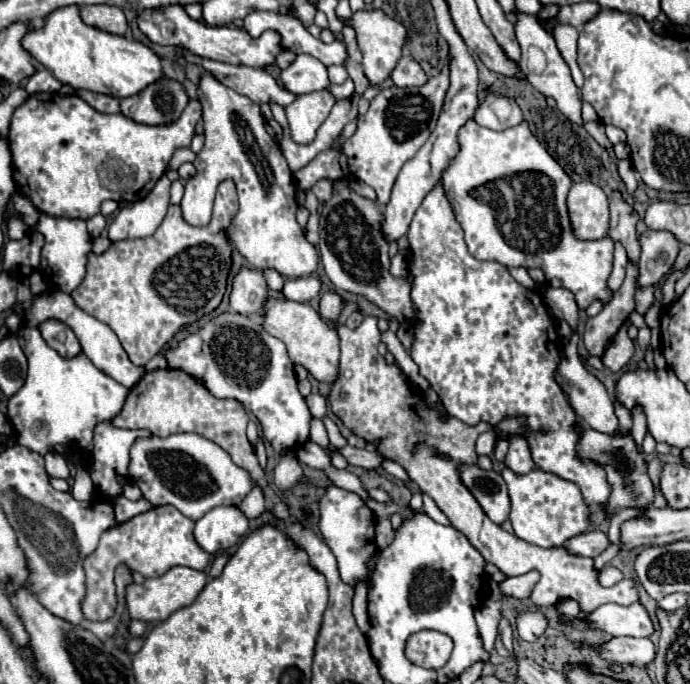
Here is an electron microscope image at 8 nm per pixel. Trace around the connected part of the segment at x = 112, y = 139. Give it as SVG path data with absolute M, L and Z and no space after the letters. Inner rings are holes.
M37 94L29 96L13 114L9 148L13 154L13 180L23 196L29 196L39 212L89 220L99 214L103 200L143 200L165 174L175 148L187 148L201 118L201 102L189 100L179 120L159 126L139 124L123 114L101 114L79 96ZM107 158L119 158L135 168L135 184L125 192L111 192L99 182L99 166Z

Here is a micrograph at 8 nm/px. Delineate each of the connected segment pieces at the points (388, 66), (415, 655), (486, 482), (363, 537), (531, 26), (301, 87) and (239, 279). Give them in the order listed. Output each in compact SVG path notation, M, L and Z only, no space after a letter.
M377 8L357 10L349 18L345 18L343 24L351 26L355 30L357 46L359 46L359 50L363 54L363 72L369 78L369 82L371 84L383 82L391 74L391 70L395 68L397 60L401 58L401 50L409 40L409 34L407 34L405 26L399 24L397 20L389 18L383 10L377 10Z
M421 630L409 636L405 644L405 656L423 668L441 668L449 660L453 640L441 632Z
M463 466L461 480L495 524L503 524L509 518L511 502L507 494L507 484L499 472L487 472L479 466Z
M331 486L319 504L321 510L321 534L325 544L331 548L339 562L339 574L341 580L349 586L357 586L359 582L367 582L371 586L371 570L367 568L367 562L377 552L375 544L375 516L367 508L367 504L349 490Z
M519 14L517 22L515 22L515 32L517 32L517 40L521 46L521 60L519 60L519 68L521 72L527 76L529 84L533 84L543 96L553 96L557 100L557 108L575 124L583 124L581 122L581 96L579 90L571 78L569 66L565 64L565 60L561 58L553 36L549 36L549 32L541 32L541 26L537 24L535 16L529 14Z
M299 54L297 60L281 72L281 80L285 88L295 94L325 90L329 86L327 66L309 54Z
M241 268L231 282L229 304L239 314L261 314L263 300L267 298L267 284L259 270Z

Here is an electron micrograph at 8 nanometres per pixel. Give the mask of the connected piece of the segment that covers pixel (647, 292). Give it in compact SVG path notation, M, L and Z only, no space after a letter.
M637 286L635 302L637 302L635 310L637 310L641 316L645 316L645 312L649 310L649 306L653 304L653 288L641 288L641 286Z

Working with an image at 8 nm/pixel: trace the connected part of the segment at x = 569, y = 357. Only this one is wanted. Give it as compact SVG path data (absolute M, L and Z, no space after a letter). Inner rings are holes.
M577 331L572 333L569 340L569 344L565 346L563 354L561 354L561 362L557 366L557 372L555 372L555 378L557 378L557 384L561 386L561 390L565 392L567 400L569 400L569 406L575 410L577 418L593 428L593 430L599 430L599 432L607 432L607 434L613 434L619 430L619 422L617 422L617 416L613 412L613 400L611 396L607 394L605 386L587 370L587 366L579 360L579 354L577 354L579 335Z

